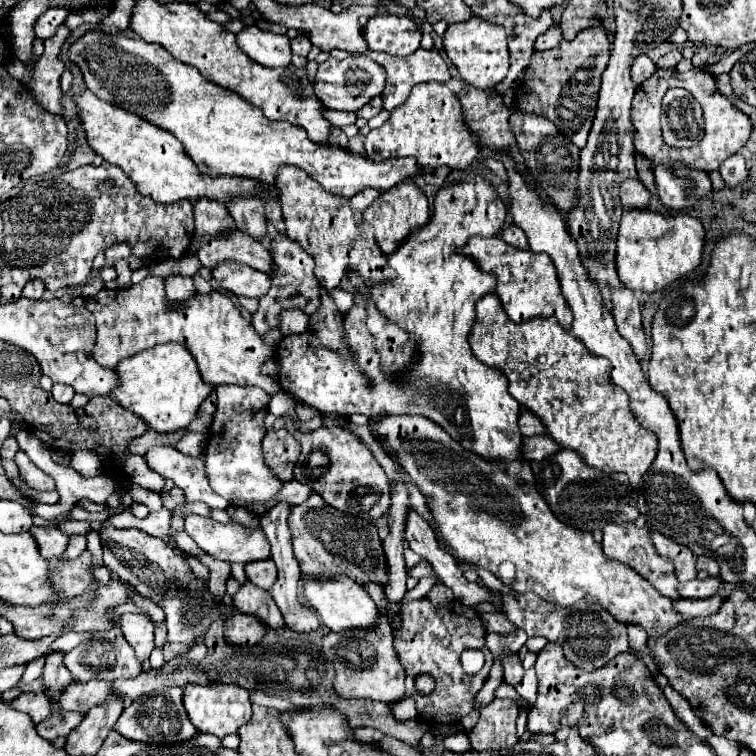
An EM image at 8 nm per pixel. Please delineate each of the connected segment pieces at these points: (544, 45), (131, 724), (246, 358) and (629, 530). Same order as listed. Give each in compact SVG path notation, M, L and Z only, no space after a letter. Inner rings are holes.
M550 28L548 32L544 32L534 44L534 48L536 48L536 52L540 52L540 50L548 50L548 48L552 48L552 46L556 46L558 42L562 40L562 32L560 32L560 28Z
M176 686L164 688L162 694L140 696L138 700L134 700L128 708L124 708L114 730L120 732L128 740L146 742L146 744L176 744L176 742L184 742L200 734L198 728L190 724L186 716L186 708L182 704L182 688L176 688Z
M148 276L140 284L132 284L128 288L102 288L96 296L86 296L84 300L86 308L96 318L98 330L92 356L104 368L116 368L122 358L134 356L140 350L178 342L194 354L198 372L210 386L240 384L258 386L270 394L280 392L280 384L260 372L260 366L272 356L274 348L254 332L232 300L216 290L210 294L194 294L188 300L170 304L164 292L164 280Z
M610 522L610 524L604 526L602 532L604 532L602 548L606 550L606 556L608 556L608 558L618 560L618 562L630 566L632 570L636 570L642 578L646 578L650 584L654 584L654 588L656 588L658 592L662 592L664 596L668 596L668 598L672 598L672 600L678 600L678 598L680 598L678 592L676 592L674 566L672 566L672 562L670 562L668 558L662 558L662 556L656 552L656 548L654 548L654 544L652 544L652 540L650 540L650 536L648 536L648 528L644 528L644 526L640 528L640 526L636 526L634 522L628 522L628 524L622 524L622 526Z

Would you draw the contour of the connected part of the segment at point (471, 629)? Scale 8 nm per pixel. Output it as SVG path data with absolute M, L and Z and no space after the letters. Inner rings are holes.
M420 598L400 604L398 616L400 624L394 630L394 650L398 652L398 660L406 670L406 696L416 700L418 716L428 724L458 724L464 714L474 710L474 696L482 688L492 666L490 650L484 646L486 628L478 612L458 600L434 606L428 598ZM466 648L482 650L486 656L484 668L474 676L466 674L460 666L460 654ZM422 672L430 674L436 682L436 690L430 696L422 696L414 688L414 678Z

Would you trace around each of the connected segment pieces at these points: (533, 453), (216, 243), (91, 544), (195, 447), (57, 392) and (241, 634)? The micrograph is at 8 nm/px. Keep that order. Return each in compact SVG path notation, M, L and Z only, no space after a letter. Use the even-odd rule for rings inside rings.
M546 434L522 438L522 456L526 456L526 460L542 460L554 452L558 452L558 444Z
M230 232L230 236L214 236L214 240L202 240L204 244L196 248L194 242L190 252L196 254L196 258L202 262L202 266L212 268L220 260L234 260L248 264L262 272L272 272L272 256L268 254L268 248L262 246L252 236L246 236L242 232Z
M94 528L88 530L86 534L86 548L92 552L94 556L94 566L100 566L102 564L102 544L98 540L98 532Z
M184 432L184 436L176 442L176 450L192 456L192 458L200 458L202 456L202 446L206 442L206 434L204 432Z
M54 384L52 396L54 396L56 402L68 404L68 402L72 400L72 396L74 396L74 388L70 388L70 386L66 386L66 384Z
M240 612L224 622L224 640L232 646L256 646L266 632L268 628L258 618Z

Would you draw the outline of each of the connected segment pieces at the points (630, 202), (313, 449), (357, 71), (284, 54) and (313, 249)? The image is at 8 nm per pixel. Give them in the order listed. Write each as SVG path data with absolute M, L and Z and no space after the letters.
M638 178L624 180L620 184L620 202L624 208L646 208L650 202L650 192L644 188L644 184Z
M340 426L320 428L310 434L296 434L302 452L294 464L294 480L308 484L320 494L326 504L340 512L362 516L364 520L378 520L390 508L390 482L372 452L350 430Z
M352 56L346 60L328 58L318 68L314 90L326 108L342 110L342 112L358 112L376 94L382 92L384 80L386 80L386 72L380 68L380 64L376 64L374 60L370 60L366 56Z
M244 26L236 34L238 48L254 62L268 68L282 68L290 64L290 42L288 36L260 30L258 26Z
M294 166L278 168L274 188L282 192L282 196L278 196L278 202L286 224L286 234L314 258L314 274L322 288L328 292L334 288L354 292L356 288L346 276L348 268L358 270L366 286L382 284L394 278L394 270L388 266L386 256L382 256L382 250L376 244L374 228L370 228L370 224L366 224L366 220L350 208L348 198L322 190L314 178L310 178L302 168Z

